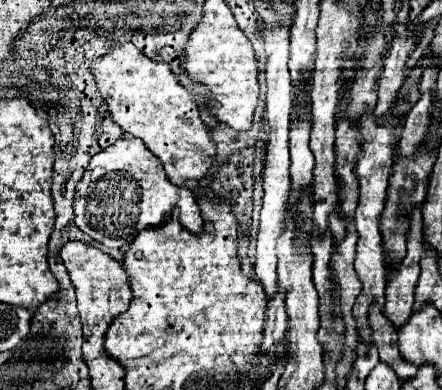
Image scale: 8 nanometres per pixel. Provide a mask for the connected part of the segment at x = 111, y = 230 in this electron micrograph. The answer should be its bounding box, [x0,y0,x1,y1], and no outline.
[75,136,203,248]

